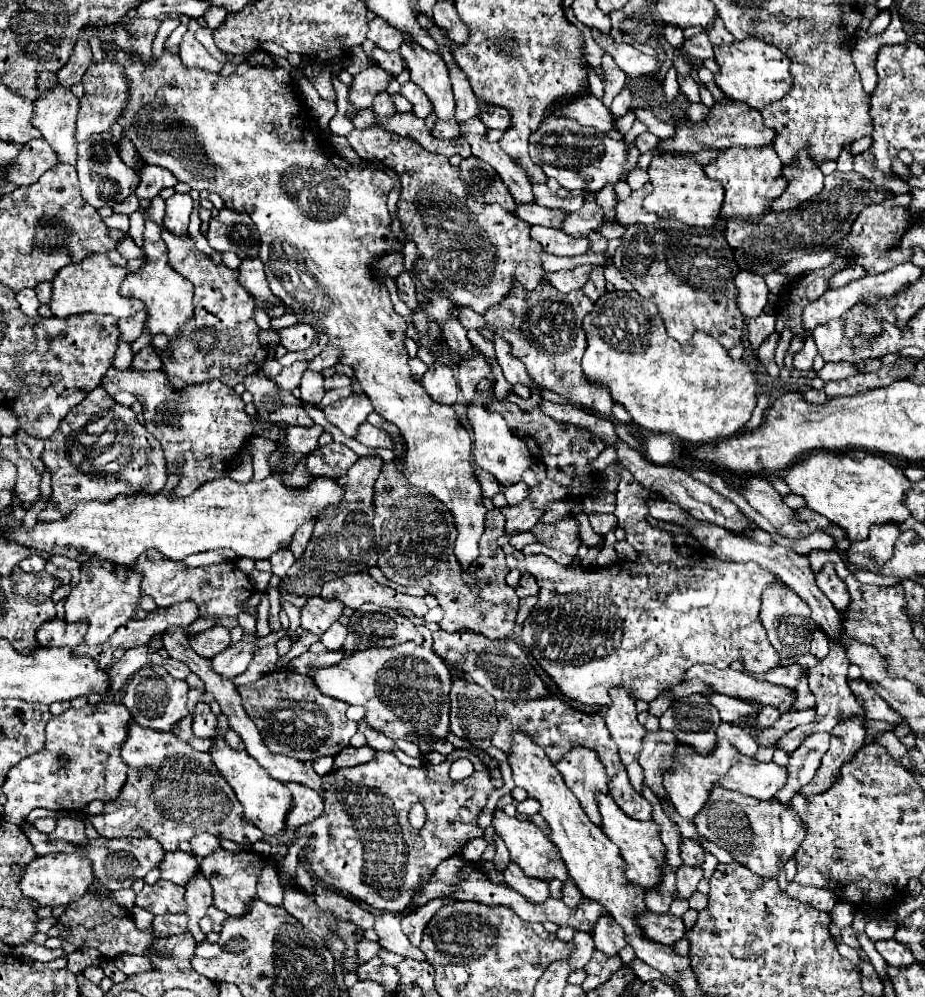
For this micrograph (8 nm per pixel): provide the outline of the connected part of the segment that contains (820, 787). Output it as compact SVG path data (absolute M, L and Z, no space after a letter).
M858 719L838 723L830 735L832 735L830 749L822 757L814 779L800 789L802 795L828 791L834 779L838 779L838 769L842 769L842 765L846 765L856 755L856 751L864 745L864 727Z

